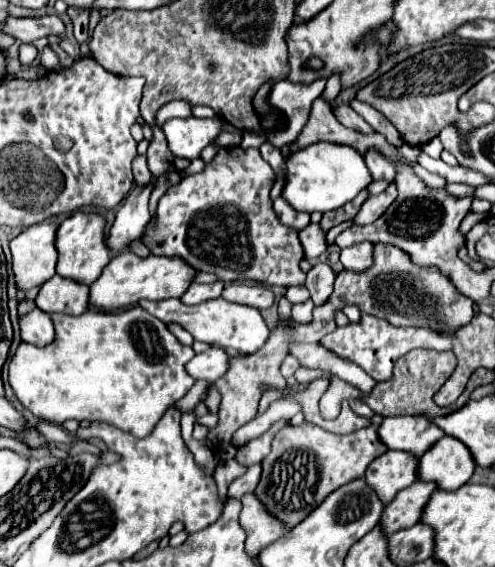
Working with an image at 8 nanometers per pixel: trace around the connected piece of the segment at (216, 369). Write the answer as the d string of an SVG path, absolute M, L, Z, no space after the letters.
M209 347L207 351L195 355L187 365L187 373L195 379L205 379L209 383L215 383L219 377L227 373L229 367L229 355L223 351L223 347Z

